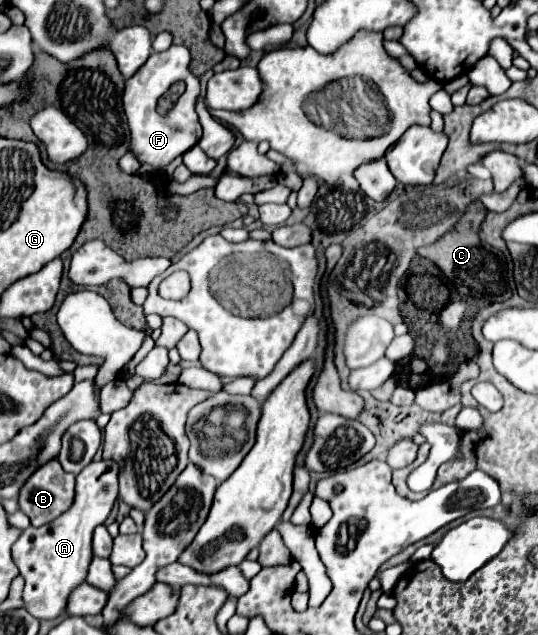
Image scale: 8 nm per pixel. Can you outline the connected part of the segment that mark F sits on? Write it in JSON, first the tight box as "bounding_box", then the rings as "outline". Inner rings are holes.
{"bounding_box":[122,46,202,168],"outline":[[[170,46],[164,52],[152,52],[146,64],[126,80],[122,104],[126,112],[126,120],[130,124],[130,148],[128,152],[134,154],[136,160],[142,164],[152,164],[156,168],[164,168],[174,158],[188,152],[192,146],[198,144],[202,136],[202,126],[198,120],[198,114],[194,110],[196,98],[200,96],[200,82],[198,78],[188,70],[190,64],[190,52],[184,46]],[[182,80],[186,84],[186,92],[180,96],[178,104],[170,110],[168,116],[160,116],[156,112],[158,98],[174,84]]]}

